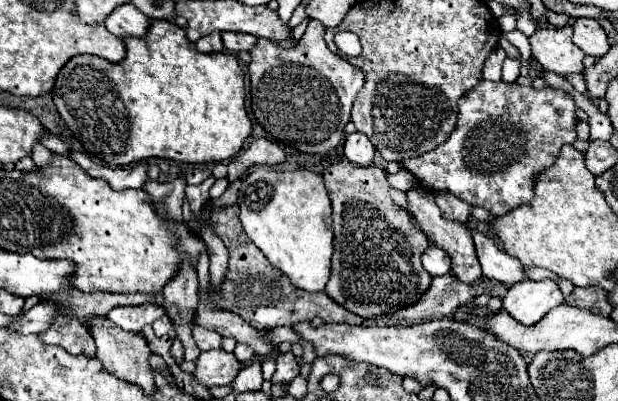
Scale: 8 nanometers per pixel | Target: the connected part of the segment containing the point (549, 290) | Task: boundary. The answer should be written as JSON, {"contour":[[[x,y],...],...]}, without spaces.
{"contour":[[[524,279],[510,287],[502,305],[516,321],[524,325],[534,325],[562,301],[564,301],[562,291],[552,279],[544,281]]]}

